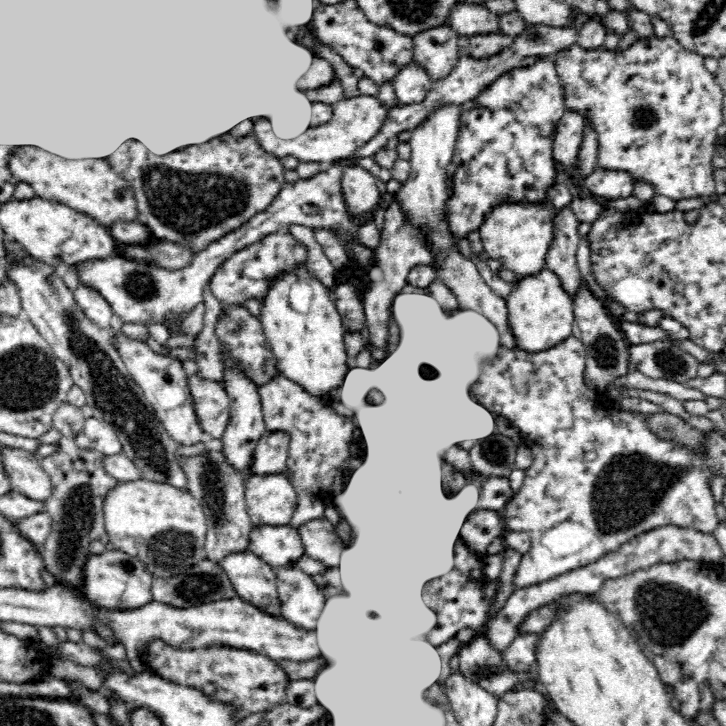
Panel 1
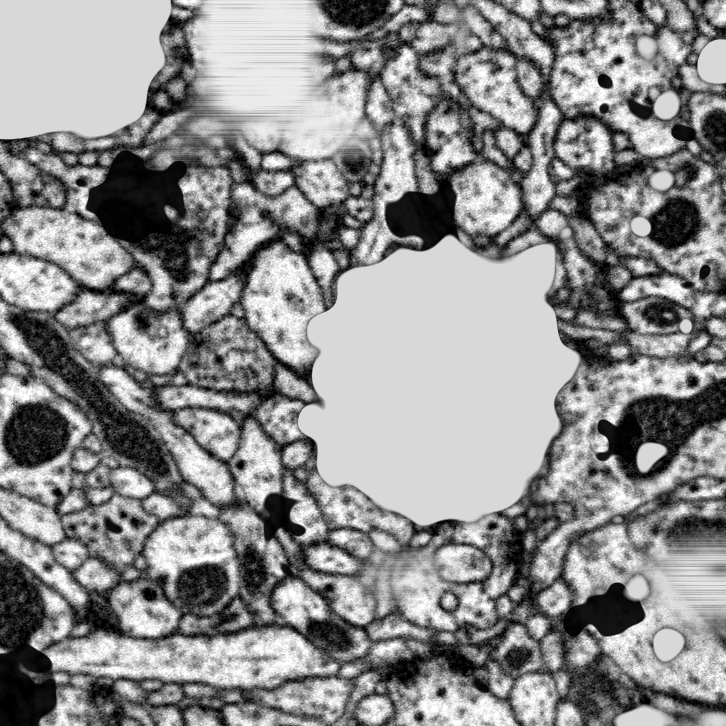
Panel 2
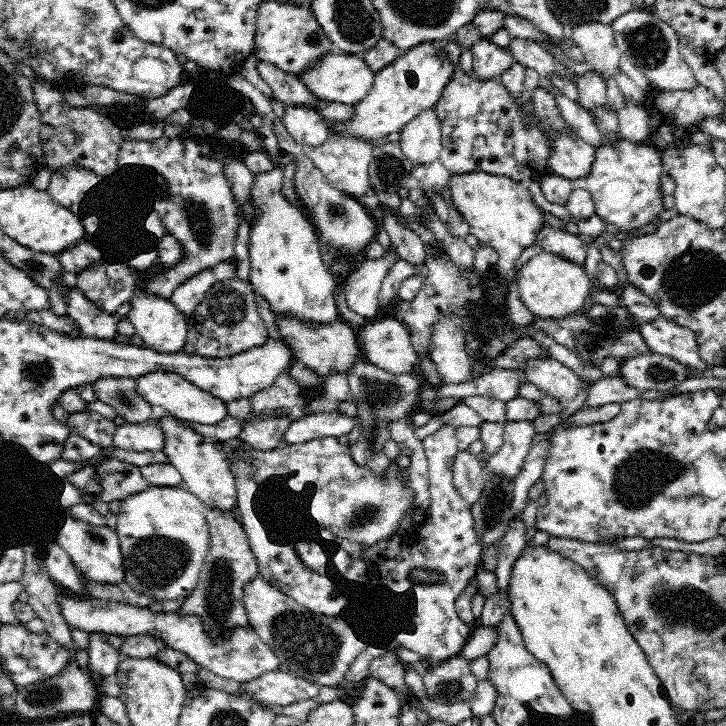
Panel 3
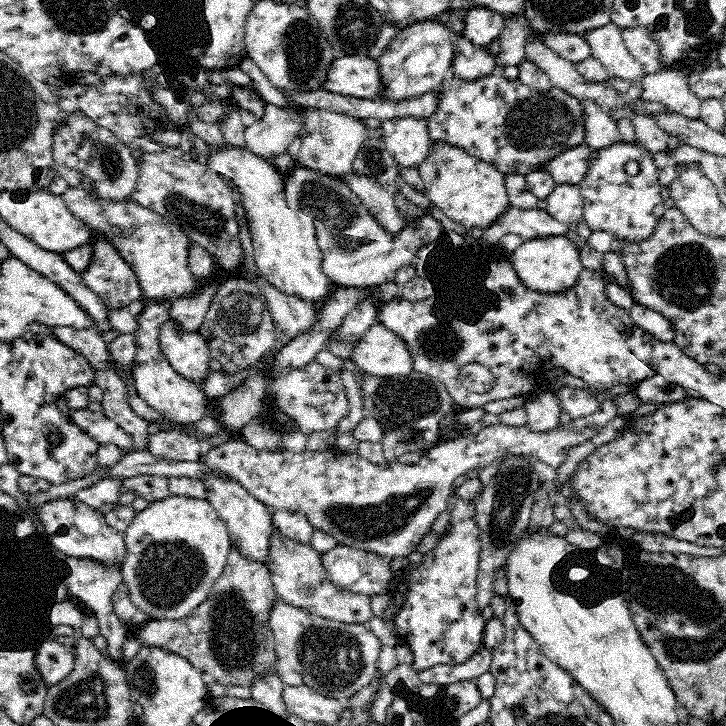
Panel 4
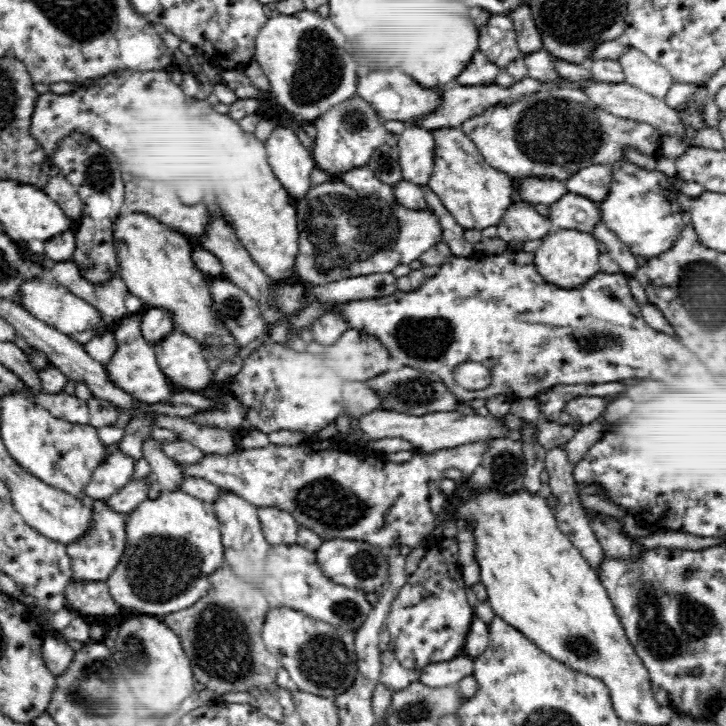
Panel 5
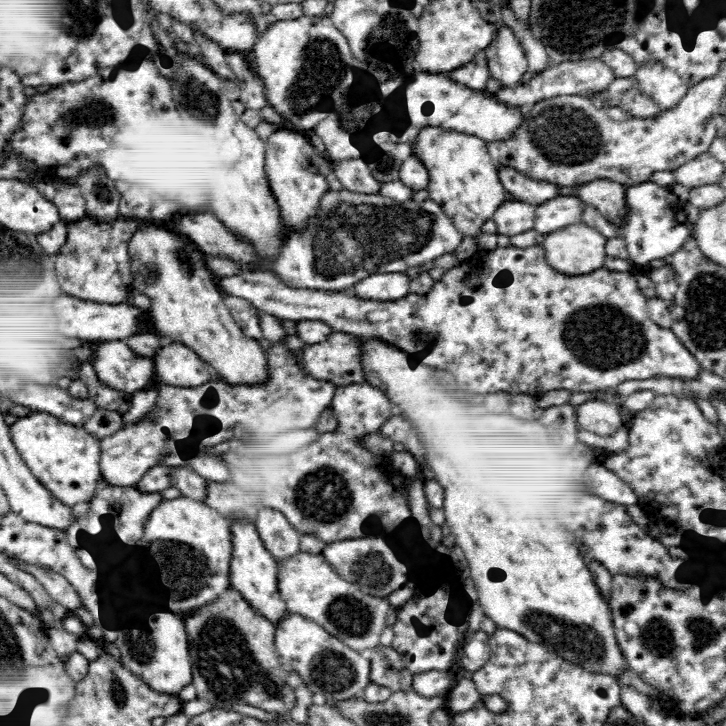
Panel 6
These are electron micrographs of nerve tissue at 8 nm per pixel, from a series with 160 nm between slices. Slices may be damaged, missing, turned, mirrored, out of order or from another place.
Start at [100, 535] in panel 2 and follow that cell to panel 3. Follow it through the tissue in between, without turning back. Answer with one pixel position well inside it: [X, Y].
[114, 480]

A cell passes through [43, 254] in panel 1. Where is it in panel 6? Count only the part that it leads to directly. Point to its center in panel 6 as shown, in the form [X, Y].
[15, 204]

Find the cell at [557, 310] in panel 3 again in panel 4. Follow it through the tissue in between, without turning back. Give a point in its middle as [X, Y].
[551, 264]

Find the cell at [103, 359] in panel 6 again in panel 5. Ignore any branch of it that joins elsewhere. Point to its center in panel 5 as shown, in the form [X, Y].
[134, 369]

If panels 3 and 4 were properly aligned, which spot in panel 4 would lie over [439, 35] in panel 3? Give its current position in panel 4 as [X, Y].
[426, 28]

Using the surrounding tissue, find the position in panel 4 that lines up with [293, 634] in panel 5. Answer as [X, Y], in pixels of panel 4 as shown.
[306, 641]

